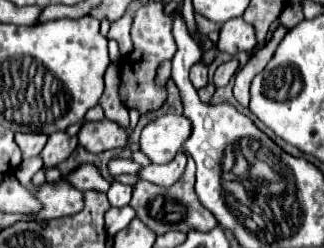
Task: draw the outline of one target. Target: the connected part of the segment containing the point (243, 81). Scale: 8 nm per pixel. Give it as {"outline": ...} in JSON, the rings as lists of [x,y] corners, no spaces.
{"outline":[[[281,26],[281,28],[273,34],[271,42],[269,42],[265,48],[261,48],[253,58],[249,58],[249,62],[235,74],[235,86],[233,86],[233,92],[235,92],[237,102],[239,102],[243,108],[249,106],[249,86],[251,86],[253,78],[267,66],[267,62],[271,60],[271,56],[273,56],[275,50],[277,50],[281,38],[285,36],[285,32],[287,32],[287,28]]]}

